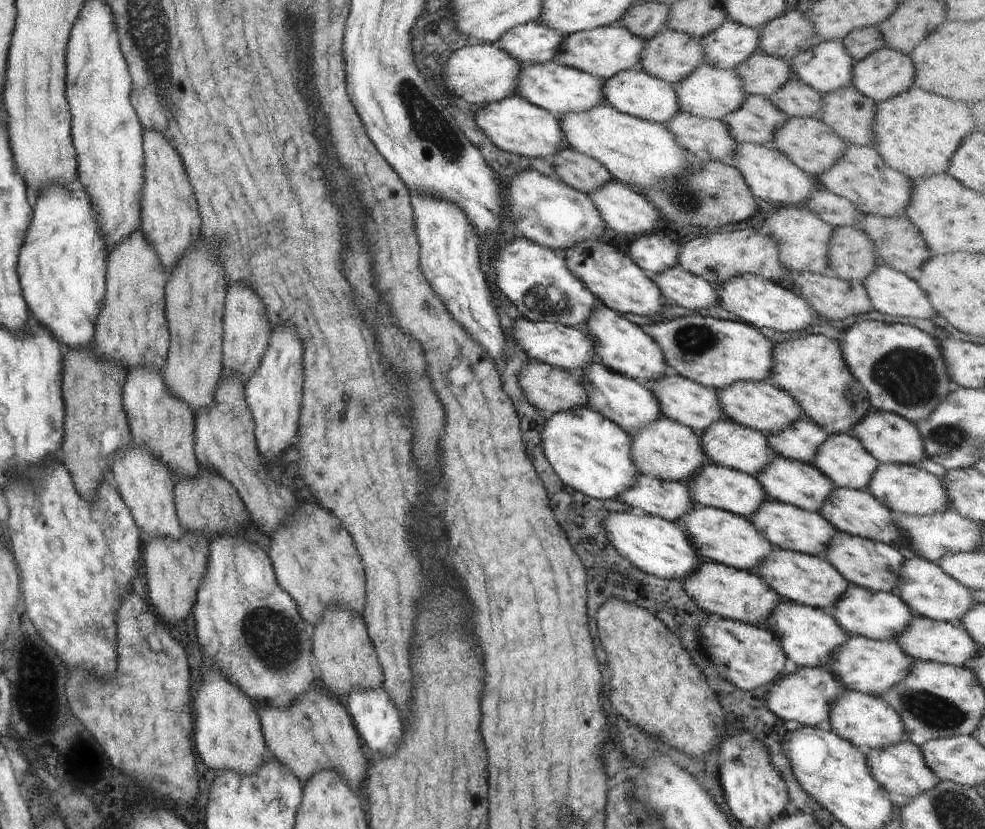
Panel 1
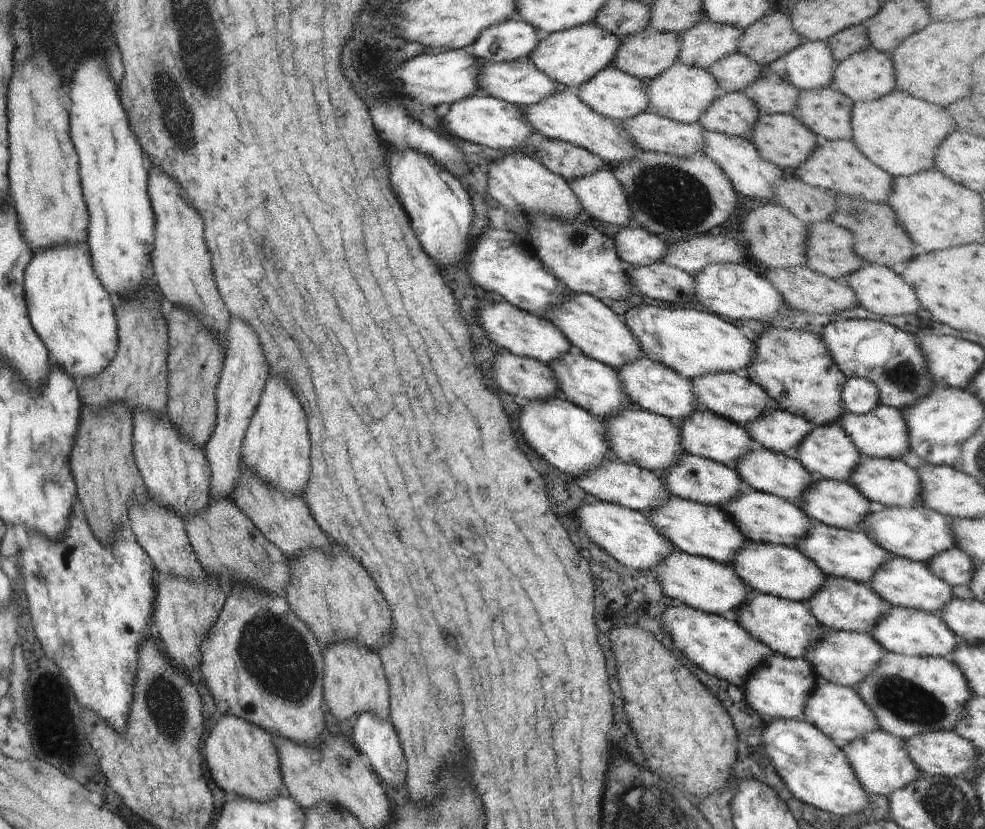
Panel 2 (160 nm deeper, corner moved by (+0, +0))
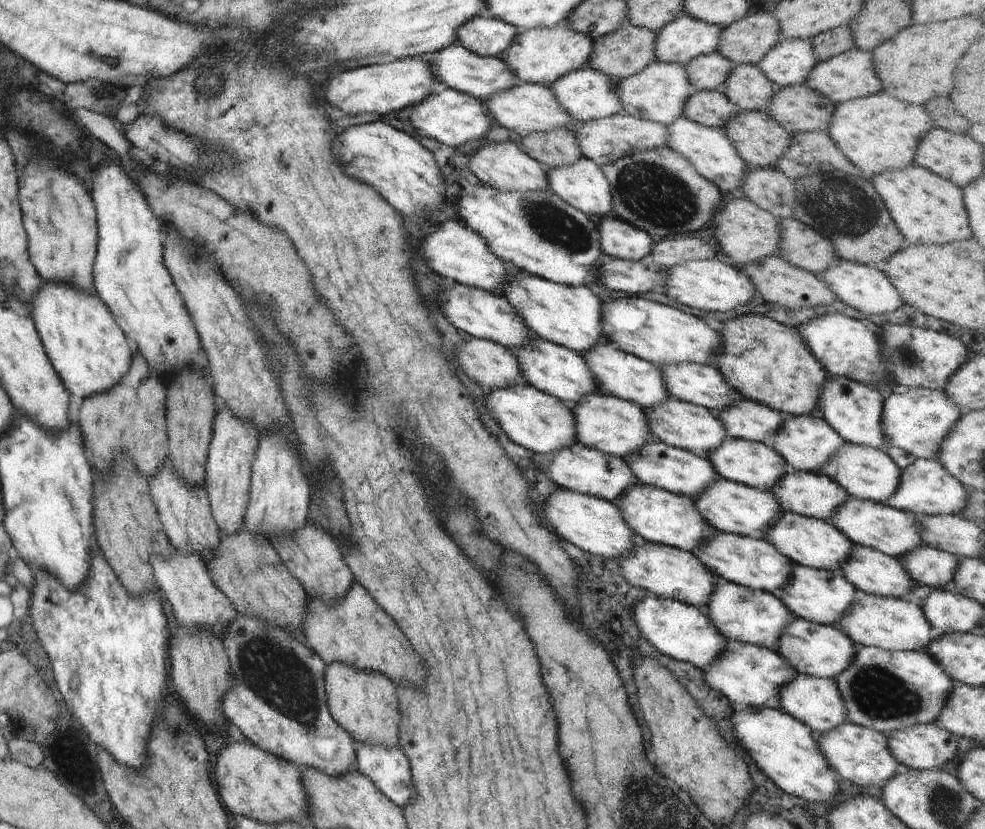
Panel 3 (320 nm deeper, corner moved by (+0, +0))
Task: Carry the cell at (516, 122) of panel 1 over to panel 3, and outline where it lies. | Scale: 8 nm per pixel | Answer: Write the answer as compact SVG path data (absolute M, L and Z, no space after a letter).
M439 86L430 91L420 103L411 104L405 113L417 133L448 146L458 146L470 141L481 141L486 138L490 126L495 125L486 110L483 100L468 96L456 89Z

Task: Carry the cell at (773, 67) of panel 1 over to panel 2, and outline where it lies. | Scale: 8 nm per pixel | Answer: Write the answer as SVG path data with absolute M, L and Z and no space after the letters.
M740 52L724 56L706 70L715 77L717 86L726 92L742 91L765 71L766 67L761 67L750 57Z

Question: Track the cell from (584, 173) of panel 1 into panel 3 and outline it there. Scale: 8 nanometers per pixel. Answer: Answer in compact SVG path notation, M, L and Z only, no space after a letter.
M564 127L552 131L529 132L521 138L520 148L548 169L565 167L582 158L572 130Z

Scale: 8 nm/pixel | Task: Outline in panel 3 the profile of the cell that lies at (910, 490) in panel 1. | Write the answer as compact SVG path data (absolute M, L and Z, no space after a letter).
M846 442L842 444L835 456L831 456L825 467L821 468L820 473L836 481L848 495L877 503L888 500L889 496L897 490L901 479L901 470L890 459L886 450Z

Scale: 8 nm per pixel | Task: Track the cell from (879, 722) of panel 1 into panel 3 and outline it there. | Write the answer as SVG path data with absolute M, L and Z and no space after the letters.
M796 673L789 683L784 683L779 688L778 696L781 710L802 721L816 734L833 730L840 723L848 721L847 710L834 679Z

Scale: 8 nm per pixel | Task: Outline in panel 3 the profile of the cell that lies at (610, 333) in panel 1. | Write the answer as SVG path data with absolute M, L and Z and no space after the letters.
M518 271L505 284L502 294L513 309L522 317L522 322L535 336L555 342L564 348L580 352L589 351L590 347L602 341L608 341L601 330L600 292L586 285L570 286Z

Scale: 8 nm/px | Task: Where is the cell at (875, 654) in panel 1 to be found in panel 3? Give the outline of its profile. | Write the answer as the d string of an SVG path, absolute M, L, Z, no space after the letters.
M796 616L785 626L785 631L781 632L776 650L792 665L796 673L834 680L848 668L856 651L856 644L838 626L821 625Z

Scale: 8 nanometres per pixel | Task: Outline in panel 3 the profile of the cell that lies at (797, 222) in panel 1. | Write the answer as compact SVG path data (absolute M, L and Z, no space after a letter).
M744 196L730 199L723 208L718 208L710 225L715 225L715 229L712 230L720 244L720 256L735 268L740 268L746 263L757 263L767 256L777 254L781 247L780 220Z

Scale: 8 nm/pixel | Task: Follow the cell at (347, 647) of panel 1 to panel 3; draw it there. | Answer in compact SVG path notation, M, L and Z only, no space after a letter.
M330 663L325 668L327 705L333 719L348 731L357 743L399 747L401 714L395 684L380 673L359 671L344 663Z

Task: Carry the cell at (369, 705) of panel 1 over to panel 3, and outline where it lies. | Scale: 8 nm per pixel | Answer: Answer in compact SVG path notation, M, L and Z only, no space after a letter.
M357 744L358 770L367 776L377 789L402 808L414 798L414 783L410 776L408 757L396 747Z

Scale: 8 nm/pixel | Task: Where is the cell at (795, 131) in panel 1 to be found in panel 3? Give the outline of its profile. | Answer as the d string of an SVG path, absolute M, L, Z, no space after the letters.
M737 110L726 123L722 130L734 145L740 158L748 168L768 168L777 163L777 160L785 154L791 143L790 133L786 132L770 115L762 111Z

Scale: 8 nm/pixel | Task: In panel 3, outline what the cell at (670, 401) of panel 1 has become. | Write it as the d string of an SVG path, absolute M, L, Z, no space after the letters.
M608 341L595 344L582 356L584 356L585 363L595 378L597 390L600 392L633 402L644 410L653 407L653 404L661 403L661 400L666 397L670 397L662 380L663 368L637 356L619 351Z

